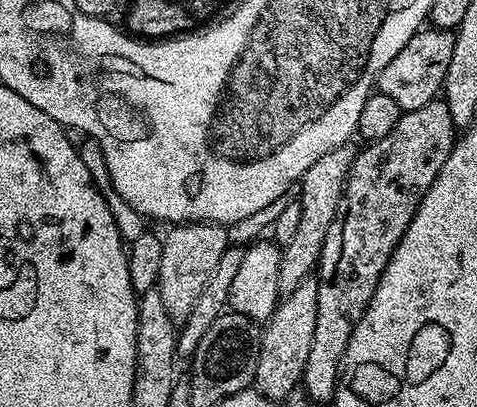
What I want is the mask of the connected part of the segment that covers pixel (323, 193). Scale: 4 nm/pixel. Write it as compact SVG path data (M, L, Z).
M345 145L318 157L310 169L306 169L304 176L298 181L300 187L300 199L298 206L300 216L298 217L298 229L290 241L283 244L280 252L280 268L278 269L278 285L281 296L288 297L304 283L304 278L315 272L317 263L320 262L322 245L326 233L336 216L336 210L340 199L344 195L344 183L348 180L348 171L352 168L352 162L356 159L357 148Z

